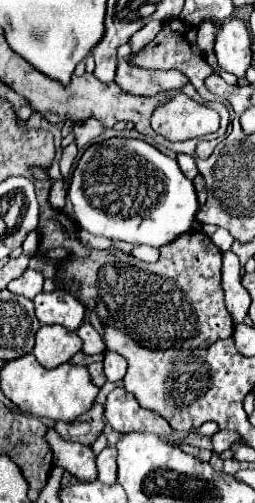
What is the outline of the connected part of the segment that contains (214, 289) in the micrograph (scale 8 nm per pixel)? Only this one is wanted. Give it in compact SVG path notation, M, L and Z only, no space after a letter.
M35 179L33 183L41 205L41 223L37 229L41 237L39 247L65 247L71 251L71 257L61 263L59 275L81 283L79 293L83 305L95 309L101 321L105 319L109 325L117 325L149 349L195 349L233 335L233 321L225 309L221 287L221 251L203 231L193 229L161 247L157 263L137 261L133 255L117 249L85 249L77 239L79 227L47 203L51 179Z

